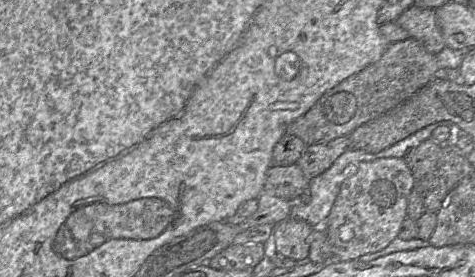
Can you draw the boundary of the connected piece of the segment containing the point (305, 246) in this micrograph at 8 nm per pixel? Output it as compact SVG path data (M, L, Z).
M284 219L274 225L275 251L295 261L309 261L309 238L313 228L304 220Z

